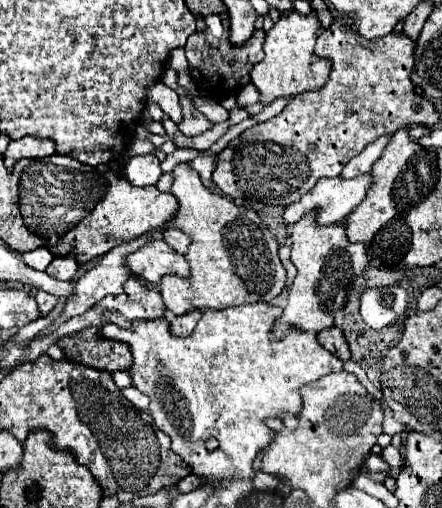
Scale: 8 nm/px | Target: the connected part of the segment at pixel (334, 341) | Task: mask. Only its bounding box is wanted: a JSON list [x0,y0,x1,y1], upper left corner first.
[318,328,350,362]

